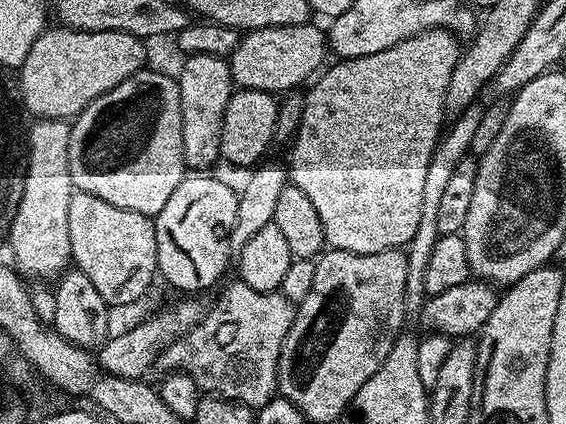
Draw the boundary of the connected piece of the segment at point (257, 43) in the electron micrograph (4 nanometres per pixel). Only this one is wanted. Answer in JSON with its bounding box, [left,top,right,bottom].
[230,21,329,93]

